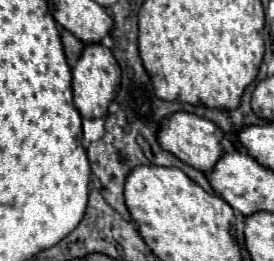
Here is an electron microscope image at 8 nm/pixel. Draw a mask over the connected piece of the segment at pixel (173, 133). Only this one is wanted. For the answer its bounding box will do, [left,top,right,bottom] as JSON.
[157,111,225,173]

